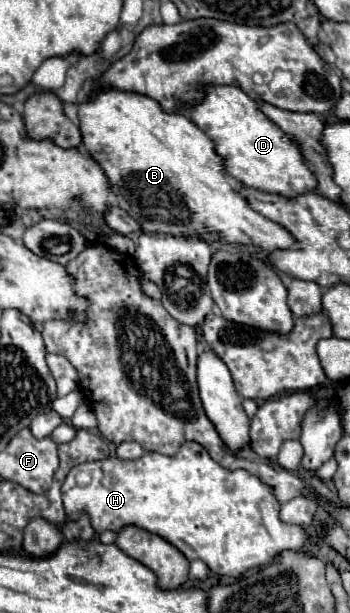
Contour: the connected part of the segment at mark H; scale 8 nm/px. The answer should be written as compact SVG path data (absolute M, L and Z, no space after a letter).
M185 442L173 458L147 452L137 460L123 460L115 456L73 466L61 486L61 492L69 520L77 520L81 510L85 510L97 534L105 530L117 532L123 526L133 524L161 536L181 554L185 554L187 560L201 558L209 570L219 576L239 576L249 568L273 562L281 550L301 550L309 540L309 534L305 534L301 526L283 524L279 520L279 502L275 500L269 486L261 484L259 478L245 470L229 472L221 468L197 442Z

